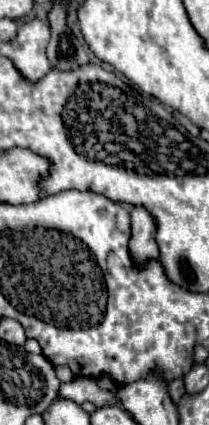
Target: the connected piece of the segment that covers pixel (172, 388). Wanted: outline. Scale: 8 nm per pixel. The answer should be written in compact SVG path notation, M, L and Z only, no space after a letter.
M177 378L169 384L169 398L173 400L173 404L177 404L181 400L181 396L185 394L185 386L183 386L183 380Z

